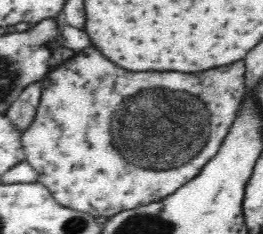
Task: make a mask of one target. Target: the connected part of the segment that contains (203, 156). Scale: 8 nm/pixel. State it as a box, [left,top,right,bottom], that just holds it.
[21,48,247,218]

